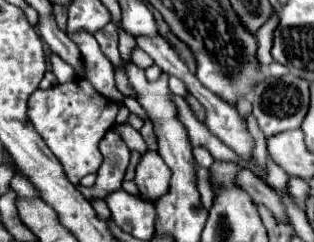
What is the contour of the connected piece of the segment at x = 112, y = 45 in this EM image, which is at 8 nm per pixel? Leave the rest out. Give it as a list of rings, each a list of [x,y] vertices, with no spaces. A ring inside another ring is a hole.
[[[109,22],[105,26],[105,30],[99,30],[95,34],[95,38],[97,38],[103,54],[113,62],[115,68],[119,68],[121,66],[121,54],[117,50],[117,26],[113,22]]]

